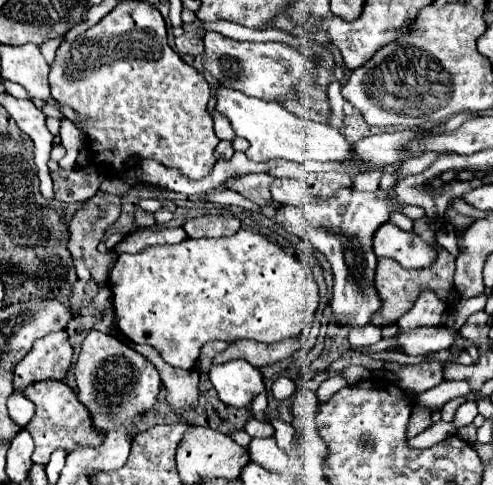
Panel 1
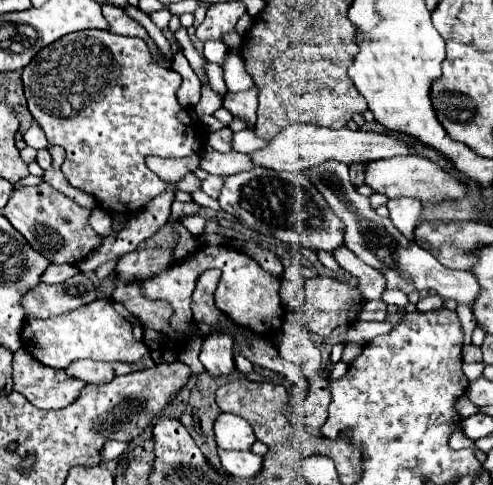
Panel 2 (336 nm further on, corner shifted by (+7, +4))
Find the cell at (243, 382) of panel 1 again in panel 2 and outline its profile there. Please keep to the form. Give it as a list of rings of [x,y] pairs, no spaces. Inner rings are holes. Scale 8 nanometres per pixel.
[[[210,334],[204,338],[200,362],[212,376],[228,376],[236,370],[234,342],[226,334]]]

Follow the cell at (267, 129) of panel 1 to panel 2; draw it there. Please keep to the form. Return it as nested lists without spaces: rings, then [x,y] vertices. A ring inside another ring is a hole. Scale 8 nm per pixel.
[[[392,156],[384,160],[374,160],[374,162],[356,162],[364,166],[364,182],[370,186],[374,192],[380,192],[388,198],[416,198],[424,204],[440,204],[446,200],[462,200],[468,196],[468,186],[448,174],[444,168],[438,166],[438,162],[432,162],[430,158],[424,156]]]

